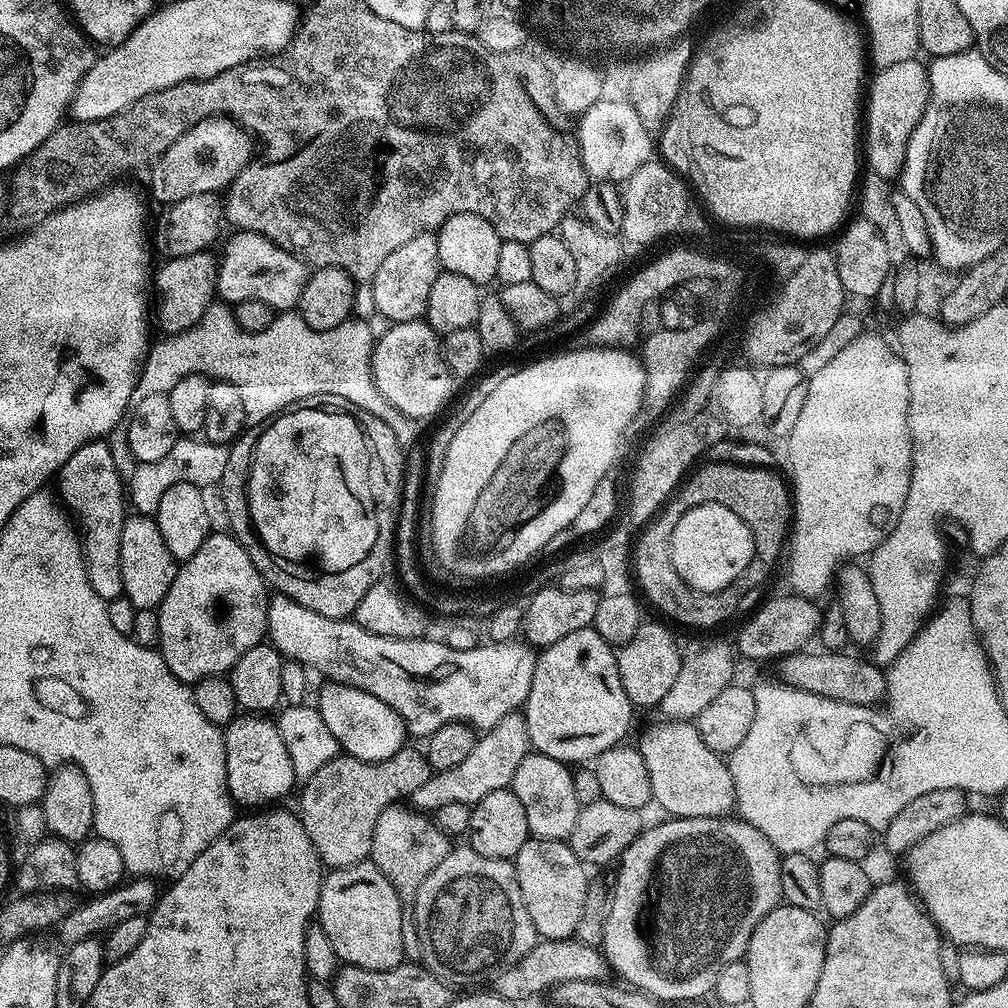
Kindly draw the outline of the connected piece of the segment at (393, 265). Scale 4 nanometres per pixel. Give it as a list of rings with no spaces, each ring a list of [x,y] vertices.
[[[430,232],[418,234],[410,238],[410,242],[398,246],[398,250],[393,250],[382,266],[378,266],[378,274],[370,281],[372,304],[392,324],[419,320],[430,298],[430,286],[434,286],[434,278],[438,278],[441,271],[435,235]]]

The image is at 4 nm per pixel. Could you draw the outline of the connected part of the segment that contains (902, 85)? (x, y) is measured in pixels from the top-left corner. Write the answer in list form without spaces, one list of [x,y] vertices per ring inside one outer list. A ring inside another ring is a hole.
[[[913,58],[906,62],[894,62],[894,66],[886,66],[885,68],[879,69],[875,74],[876,77],[872,80],[872,93],[867,93],[866,96],[866,128],[868,124],[868,163],[867,167],[872,169],[877,174],[880,174],[885,180],[892,182],[899,177],[900,173],[904,171],[904,159],[906,158],[906,152],[908,150],[908,140],[914,134],[914,130],[918,126],[920,119],[922,118],[926,106],[928,105],[928,99],[930,98],[930,82],[928,81],[928,70],[927,67],[922,63],[919,64],[919,59]]]

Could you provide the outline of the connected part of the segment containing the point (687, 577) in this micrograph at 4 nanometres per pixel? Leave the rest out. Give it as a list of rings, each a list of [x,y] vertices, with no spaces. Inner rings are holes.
[[[708,504],[680,520],[672,539],[672,552],[684,584],[696,592],[720,592],[733,584],[738,574],[753,567],[755,546],[751,530],[738,515],[723,506]]]

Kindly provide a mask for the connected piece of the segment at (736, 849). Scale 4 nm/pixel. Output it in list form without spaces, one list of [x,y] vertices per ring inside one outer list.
[[[727,815],[703,816],[702,818],[690,818],[682,816],[679,818],[665,819],[665,824],[660,824],[657,828],[645,827],[640,837],[624,852],[618,862],[620,873],[616,876],[616,885],[611,885],[611,900],[608,905],[608,917],[604,927],[604,942],[602,951],[608,960],[608,967],[613,973],[621,976],[621,981],[630,985],[633,989],[647,993],[660,1002],[666,1000],[696,1000],[699,996],[704,996],[715,989],[718,982],[718,974],[722,974],[725,966],[730,966],[730,962],[745,959],[748,951],[748,943],[762,918],[770,914],[782,900],[780,894],[780,858],[781,853],[777,852],[775,846],[754,826],[750,826],[745,820],[733,818]]]

